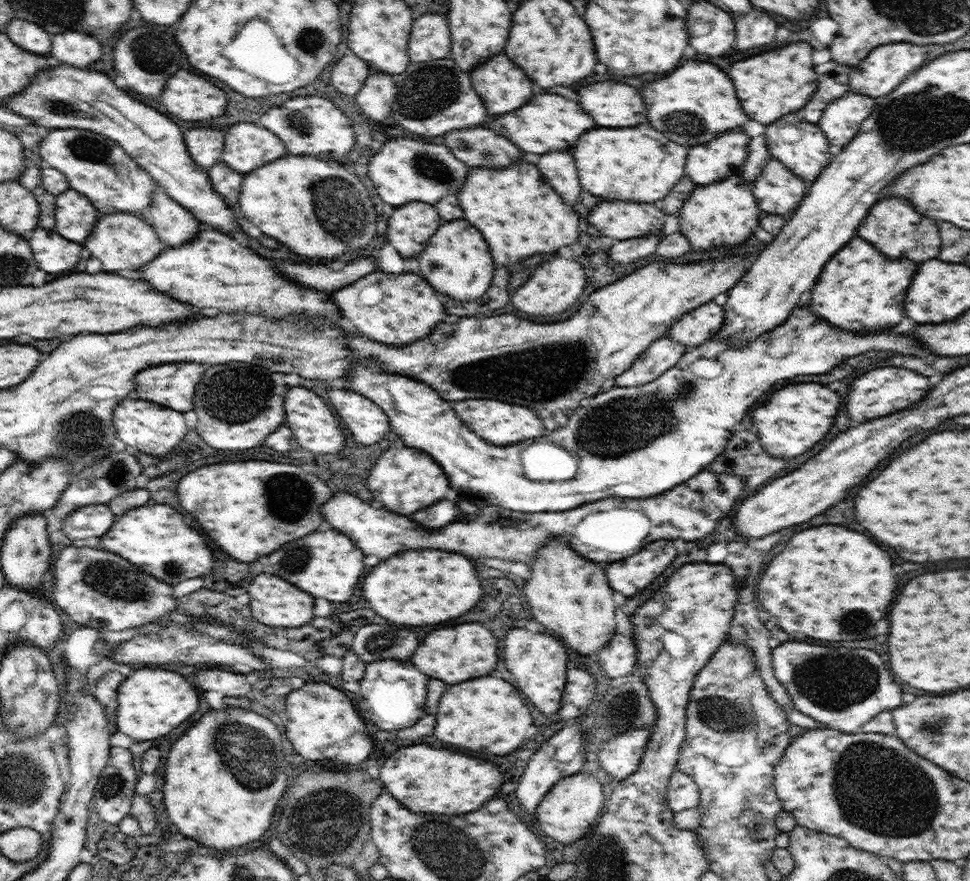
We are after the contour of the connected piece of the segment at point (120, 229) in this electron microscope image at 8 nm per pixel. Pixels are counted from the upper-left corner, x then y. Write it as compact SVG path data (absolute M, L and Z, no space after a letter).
M125 212L100 215L100 220L82 245L90 250L90 254L92 254L90 258L98 258L102 262L106 272L124 270L124 268L138 270L146 262L154 260L162 248L167 248L162 244L156 231L152 230L147 217L142 218Z

